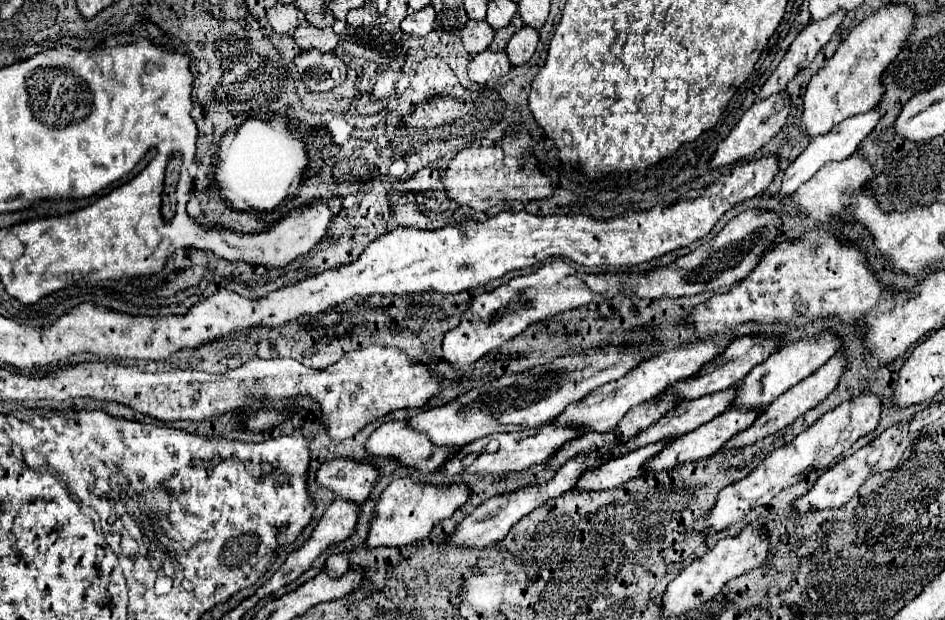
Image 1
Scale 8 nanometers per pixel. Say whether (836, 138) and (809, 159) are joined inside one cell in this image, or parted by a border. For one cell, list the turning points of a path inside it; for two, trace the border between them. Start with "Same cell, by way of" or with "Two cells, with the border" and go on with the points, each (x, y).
Same cell, by way of (822, 147)

